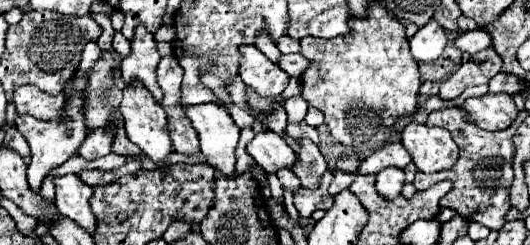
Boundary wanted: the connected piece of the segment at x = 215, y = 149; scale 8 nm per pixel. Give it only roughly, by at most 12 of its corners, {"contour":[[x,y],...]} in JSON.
{"contour":[[216,102],[186,106],[208,164],[236,172],[240,128]]}

